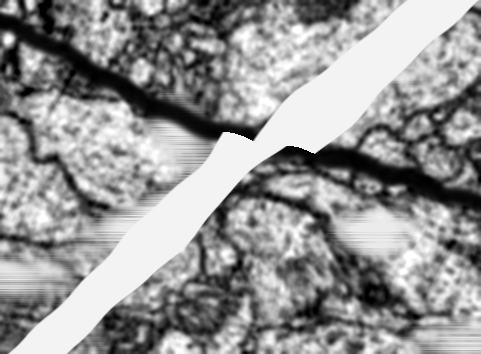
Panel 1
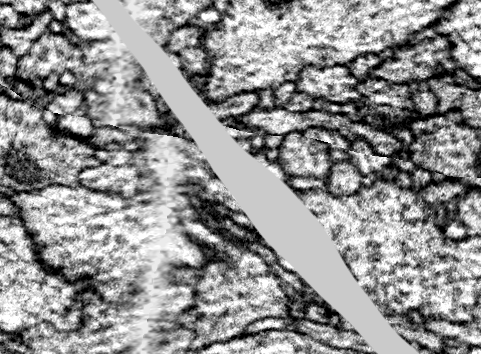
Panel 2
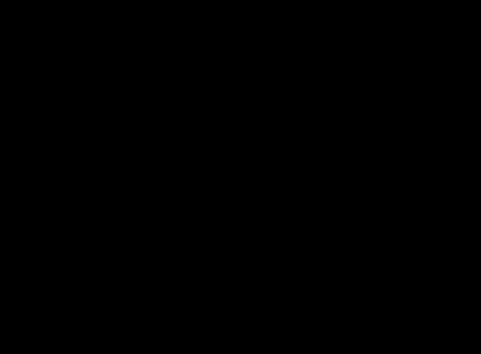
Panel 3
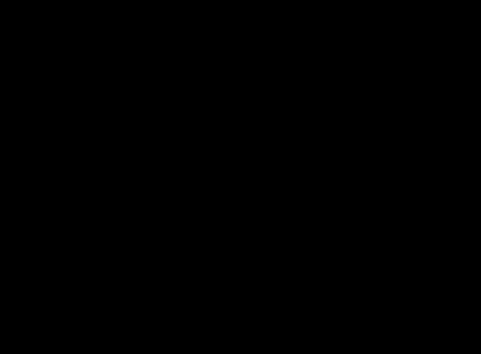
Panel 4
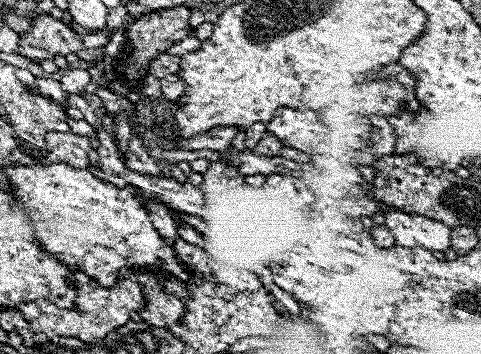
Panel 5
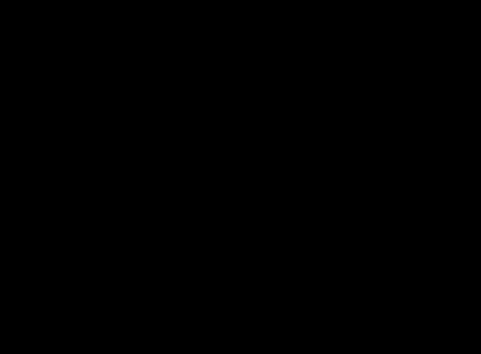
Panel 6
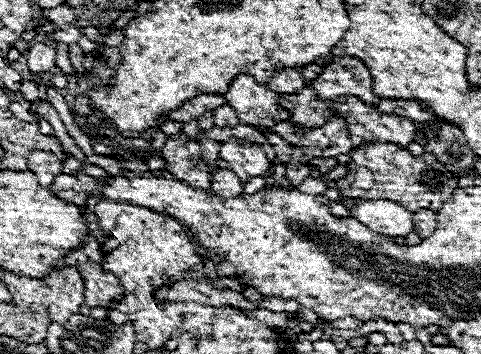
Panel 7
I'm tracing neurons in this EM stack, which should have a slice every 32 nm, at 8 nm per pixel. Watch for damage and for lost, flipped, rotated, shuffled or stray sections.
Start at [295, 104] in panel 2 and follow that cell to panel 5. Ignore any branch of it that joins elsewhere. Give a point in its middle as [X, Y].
[269, 146]

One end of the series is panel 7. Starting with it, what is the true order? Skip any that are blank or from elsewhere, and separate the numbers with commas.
7, 1, 5, 2

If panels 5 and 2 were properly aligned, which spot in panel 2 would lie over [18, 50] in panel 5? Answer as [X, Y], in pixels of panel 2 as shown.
[13, 72]

